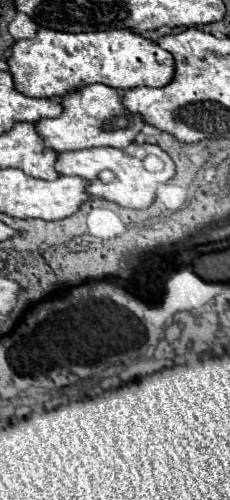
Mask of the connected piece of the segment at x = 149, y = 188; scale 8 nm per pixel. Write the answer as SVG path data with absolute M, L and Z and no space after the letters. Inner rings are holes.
M145 145L145 155L151 153L151 169L145 167L145 159L141 159L135 151L135 157L129 155L123 149L115 149L115 147L99 147L99 149L79 149L79 151L63 151L57 155L55 161L55 171L59 175L77 175L83 181L87 181L87 195L91 197L101 197L107 199L111 203L117 203L121 207L131 207L131 209L147 209L153 199L155 199L155 191L161 183L169 181L175 175L175 163L171 161L171 157L159 149L157 145ZM109 169L115 175L115 183L103 183L99 181L99 173Z

